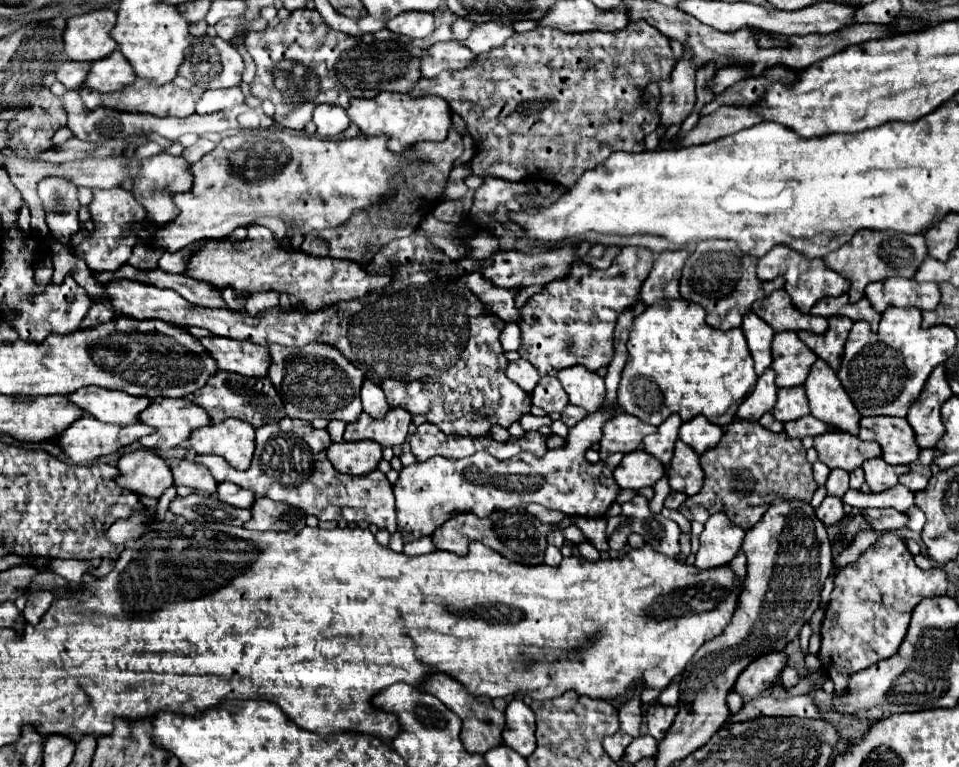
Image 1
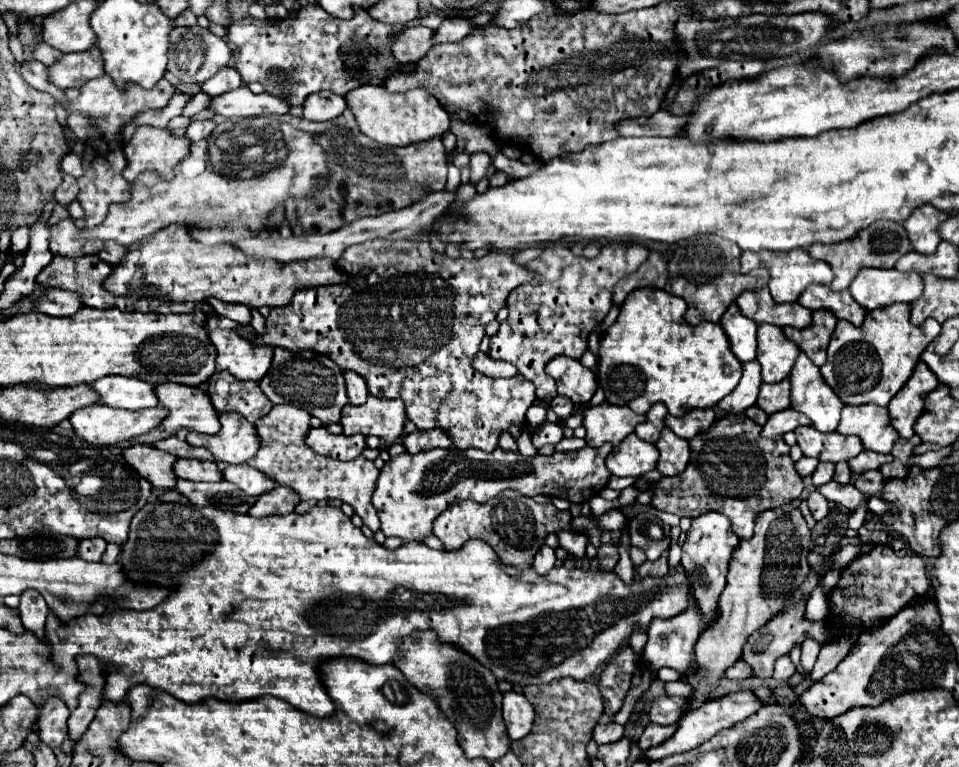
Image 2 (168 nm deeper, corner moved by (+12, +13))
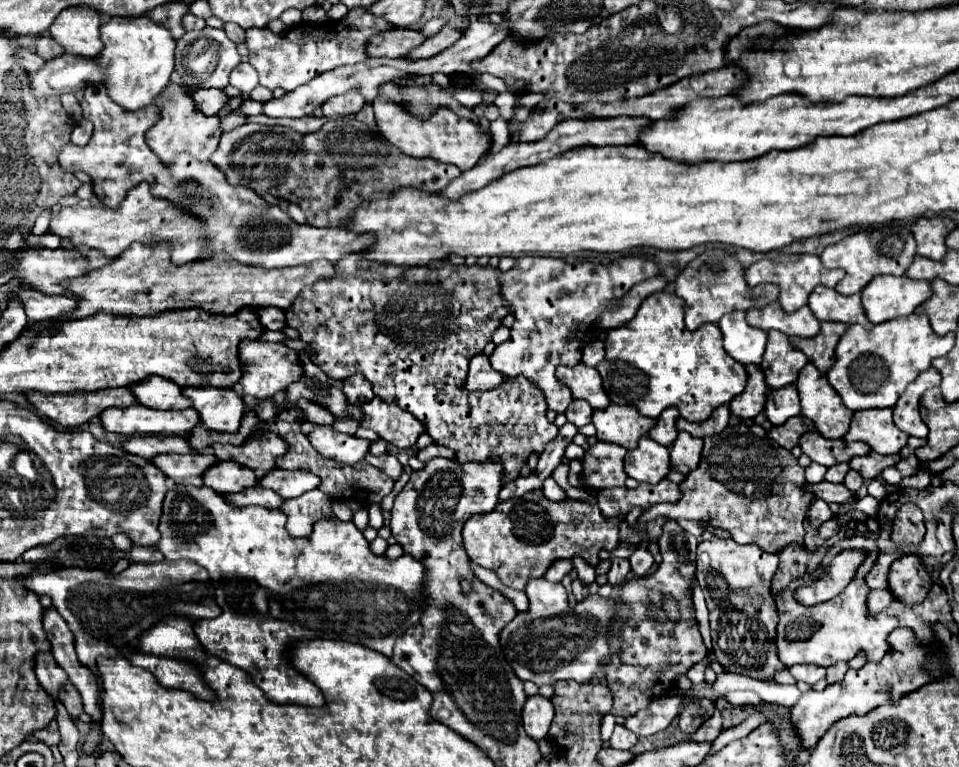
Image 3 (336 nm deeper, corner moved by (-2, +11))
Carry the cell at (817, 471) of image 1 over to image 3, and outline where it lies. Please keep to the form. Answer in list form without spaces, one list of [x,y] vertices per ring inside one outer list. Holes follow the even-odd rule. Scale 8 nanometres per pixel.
[[[811,462],[811,464],[805,468],[805,480],[811,482],[811,484],[817,484],[817,482],[821,482],[821,480],[825,478],[825,472],[827,472],[825,466]]]

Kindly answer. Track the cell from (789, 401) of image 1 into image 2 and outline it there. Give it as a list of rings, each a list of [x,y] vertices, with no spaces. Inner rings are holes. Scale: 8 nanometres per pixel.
[[[781,380],[781,382],[775,382],[775,384],[767,384],[763,382],[761,384],[761,392],[759,392],[759,398],[757,398],[757,406],[763,408],[767,414],[775,414],[775,412],[781,412],[781,410],[787,410],[789,408],[789,380]]]

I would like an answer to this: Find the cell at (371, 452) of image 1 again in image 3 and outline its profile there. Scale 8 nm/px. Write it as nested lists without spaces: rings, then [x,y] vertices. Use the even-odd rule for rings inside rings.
[[[315,426],[309,434],[309,440],[319,454],[341,464],[355,464],[363,460],[371,444],[369,440],[335,432],[335,428],[331,426]]]

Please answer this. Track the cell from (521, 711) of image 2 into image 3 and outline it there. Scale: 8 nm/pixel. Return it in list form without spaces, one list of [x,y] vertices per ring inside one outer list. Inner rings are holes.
[[[529,696],[525,706],[523,706],[523,726],[525,732],[533,738],[533,740],[541,740],[547,738],[549,726],[553,722],[555,710],[551,700],[543,698],[543,696]]]

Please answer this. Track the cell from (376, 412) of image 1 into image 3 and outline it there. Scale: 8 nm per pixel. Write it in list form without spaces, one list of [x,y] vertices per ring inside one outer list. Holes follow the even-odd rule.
[[[363,374],[349,376],[349,378],[343,382],[343,394],[347,396],[349,404],[357,404],[357,406],[363,406],[363,404],[367,404],[369,400],[375,398],[369,380],[365,380]]]

